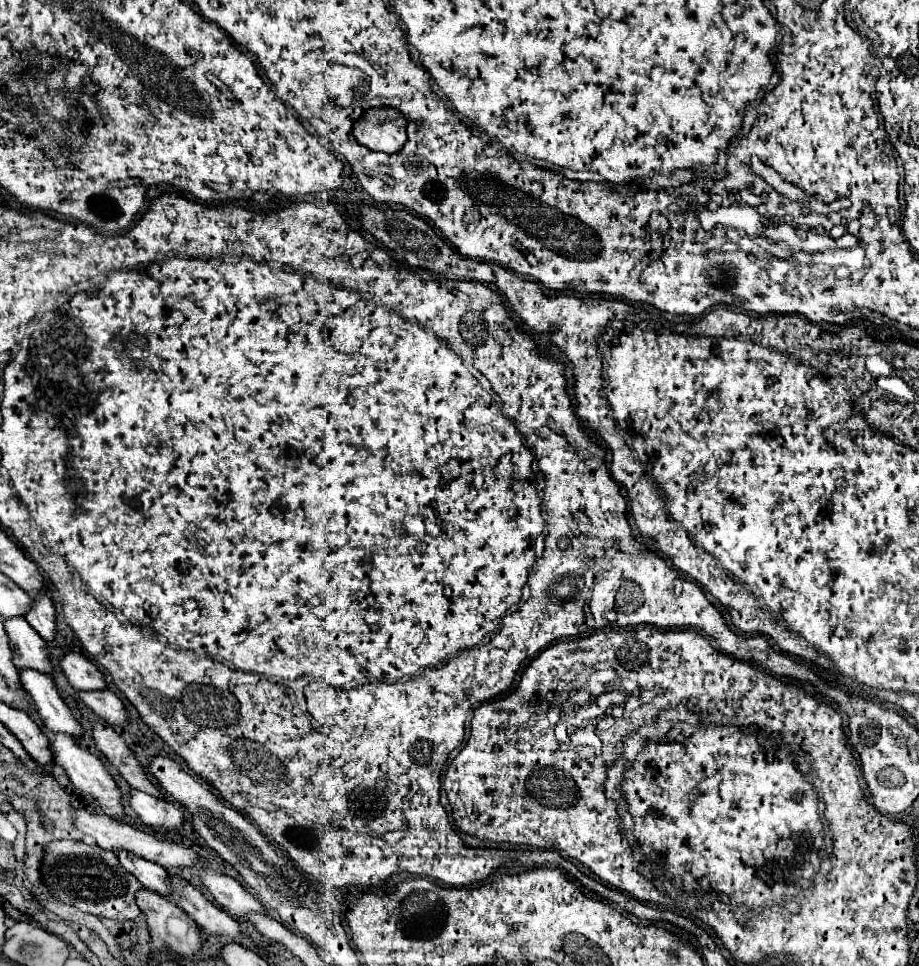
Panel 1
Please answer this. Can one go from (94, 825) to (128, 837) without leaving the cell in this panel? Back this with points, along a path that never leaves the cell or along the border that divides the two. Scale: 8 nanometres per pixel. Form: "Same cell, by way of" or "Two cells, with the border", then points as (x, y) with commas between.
Same cell, by way of (111, 830)

